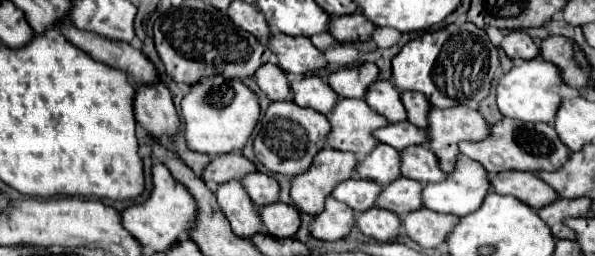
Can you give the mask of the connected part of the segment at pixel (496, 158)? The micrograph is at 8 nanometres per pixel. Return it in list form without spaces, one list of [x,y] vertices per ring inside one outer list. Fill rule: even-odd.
[[[503,119],[495,125],[491,125],[491,135],[483,141],[471,143],[465,141],[459,145],[461,153],[479,161],[489,173],[497,171],[557,171],[567,159],[569,159],[569,149],[567,145],[557,137],[555,129],[547,123],[525,123],[517,119]]]

